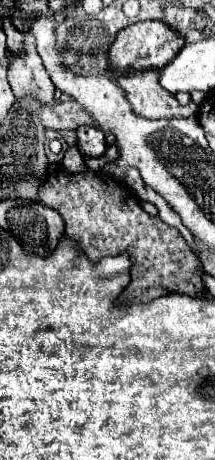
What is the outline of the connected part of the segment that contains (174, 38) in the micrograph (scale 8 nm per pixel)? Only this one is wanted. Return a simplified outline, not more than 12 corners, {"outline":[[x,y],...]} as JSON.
{"outline":[[163,22],[123,28],[107,52],[117,74],[161,70],[183,38]]}

